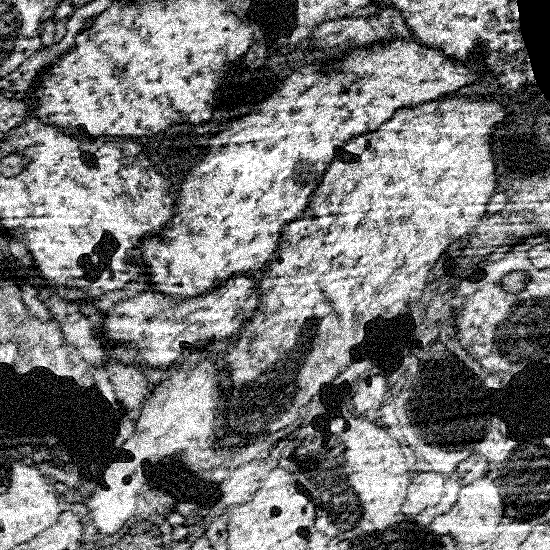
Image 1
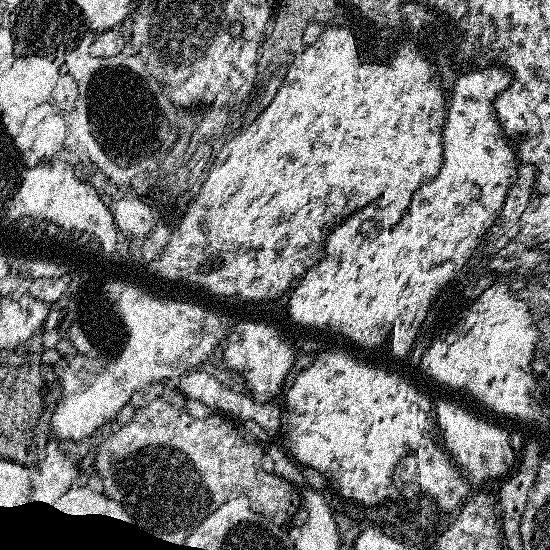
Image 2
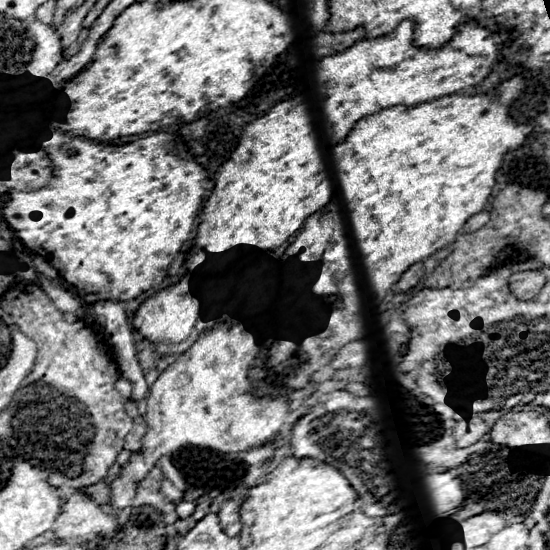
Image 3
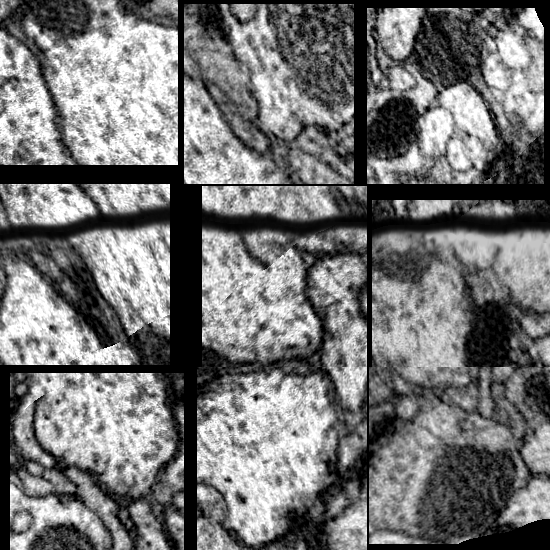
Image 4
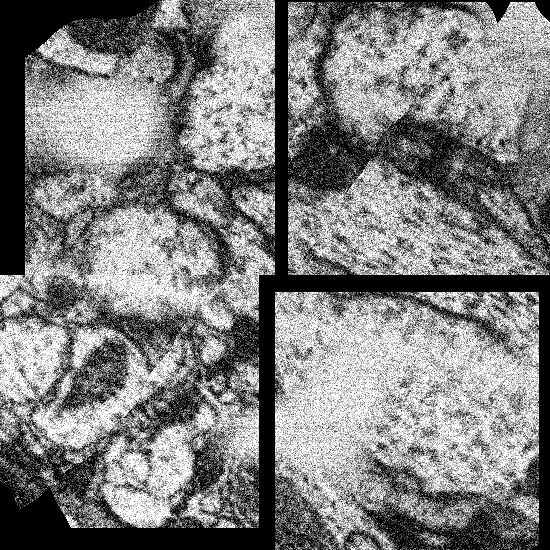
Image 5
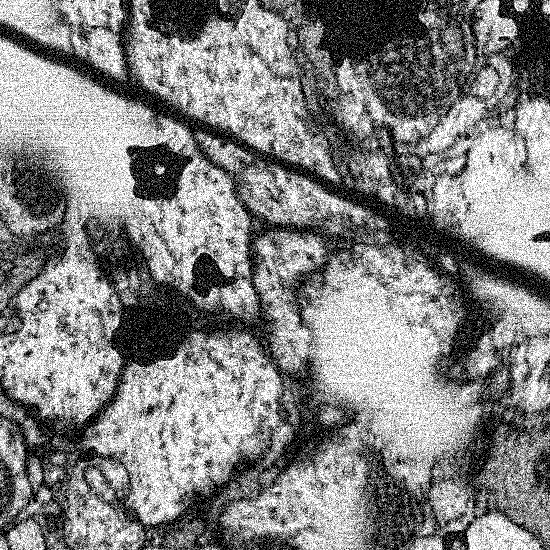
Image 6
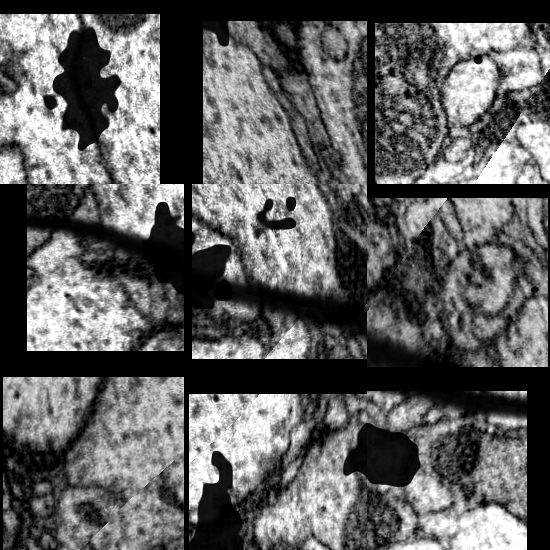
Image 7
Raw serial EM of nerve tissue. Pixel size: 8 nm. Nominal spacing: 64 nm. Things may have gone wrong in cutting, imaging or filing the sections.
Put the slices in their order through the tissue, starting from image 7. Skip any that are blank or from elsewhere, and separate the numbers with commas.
7, 6, 5, 4, 3, 2, 1

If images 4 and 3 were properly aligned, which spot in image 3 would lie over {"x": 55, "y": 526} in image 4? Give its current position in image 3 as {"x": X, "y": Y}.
{"x": 33, "y": 46}

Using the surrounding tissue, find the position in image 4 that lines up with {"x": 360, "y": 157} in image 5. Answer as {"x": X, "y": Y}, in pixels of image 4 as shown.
{"x": 141, "y": 355}

